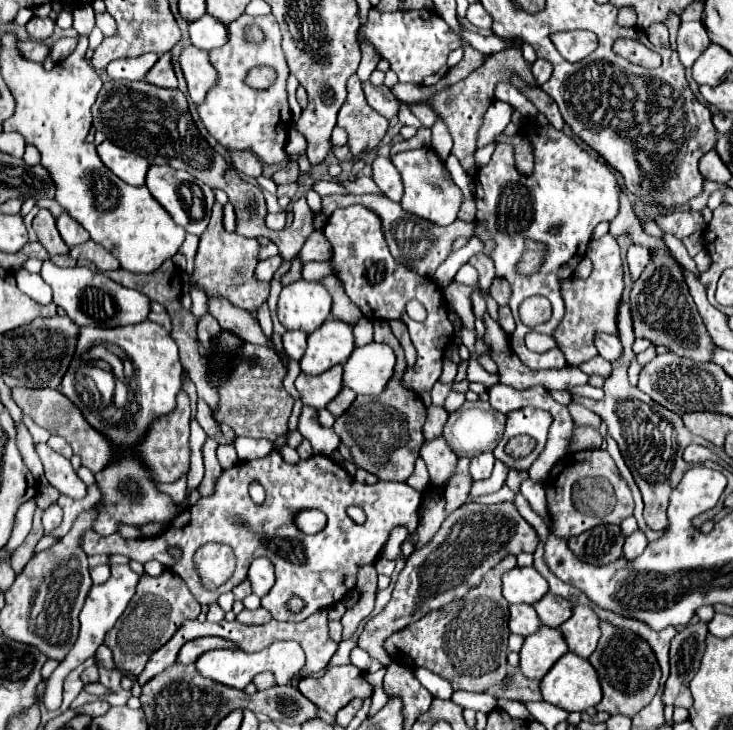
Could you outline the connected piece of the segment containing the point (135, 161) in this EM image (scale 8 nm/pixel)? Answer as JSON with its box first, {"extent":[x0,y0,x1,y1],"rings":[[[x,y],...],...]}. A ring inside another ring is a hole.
{"extent":[98,139,150,185],"rings":[[[108,139],[98,145],[98,155],[100,155],[102,163],[122,181],[126,181],[130,185],[144,185],[146,171],[150,167],[144,157],[130,153],[130,151],[114,145]]]}

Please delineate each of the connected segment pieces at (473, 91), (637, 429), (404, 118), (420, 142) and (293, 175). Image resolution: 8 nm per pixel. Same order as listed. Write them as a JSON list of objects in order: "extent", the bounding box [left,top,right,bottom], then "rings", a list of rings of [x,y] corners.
[{"extent":[418,47,536,171],"rings":[[[520,47],[518,49],[506,49],[506,51],[500,51],[500,53],[492,55],[492,59],[488,59],[482,67],[478,67],[474,73],[470,73],[464,81],[458,81],[456,85],[446,87],[440,93],[432,95],[428,101],[418,103],[418,105],[428,105],[434,111],[438,111],[438,115],[442,117],[442,121],[446,123],[446,127],[448,127],[448,131],[454,139],[452,153],[458,157],[464,171],[470,171],[474,167],[476,133],[478,133],[478,127],[482,123],[482,115],[486,113],[490,103],[494,101],[494,87],[496,87],[498,81],[508,81],[512,73],[518,73],[528,85],[536,85],[532,81],[532,75],[530,75],[530,65],[524,61]]]},{"extent":[572,299,710,531],"rings":[[[624,299],[618,305],[618,337],[620,337],[622,347],[624,347],[622,359],[618,359],[618,363],[612,363],[612,373],[604,383],[604,393],[606,393],[604,399],[596,401],[596,399],[588,399],[588,397],[572,397],[572,401],[598,413],[608,423],[608,431],[616,439],[626,465],[632,471],[636,485],[640,487],[640,493],[644,499],[644,519],[646,519],[648,527],[656,529],[656,531],[664,531],[668,525],[668,519],[666,519],[668,497],[670,497],[672,489],[680,483],[682,475],[690,467],[682,459],[684,449],[690,443],[698,443],[704,447],[708,447],[710,443],[698,435],[692,435],[684,427],[680,415],[660,407],[646,393],[642,393],[638,387],[632,387],[628,383],[626,371],[628,371],[630,361],[634,357],[634,351],[632,351],[634,331],[632,331],[632,321],[630,321],[630,307]]]},{"extent":[397,103,422,129],"rings":[[[402,103],[400,107],[400,111],[397,115],[399,121],[402,123],[402,125],[405,126],[412,126],[416,129],[422,127],[422,123],[418,120],[416,116],[414,116],[411,111],[409,110],[408,106]]]},{"extent":[390,129,430,155],"rings":[[[418,129],[418,133],[412,137],[412,139],[402,140],[392,147],[390,155],[396,155],[400,151],[406,151],[411,149],[420,149],[420,147],[428,147],[430,145],[430,131],[428,129]]]},{"extent":[272,159,298,185],"rings":[[[290,159],[288,163],[288,169],[282,169],[282,171],[276,171],[272,175],[272,181],[276,185],[288,185],[288,183],[296,183],[298,179],[298,163],[294,159]]]}]

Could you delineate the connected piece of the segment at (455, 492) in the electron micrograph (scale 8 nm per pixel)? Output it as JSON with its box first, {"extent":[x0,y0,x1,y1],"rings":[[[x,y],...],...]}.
{"extent":[444,457,474,515],"rings":[[[460,457],[458,471],[456,471],[454,479],[448,483],[446,491],[444,491],[446,515],[450,515],[452,511],[456,511],[458,507],[462,507],[466,503],[472,483],[474,483],[474,479],[470,475],[470,457]]]}

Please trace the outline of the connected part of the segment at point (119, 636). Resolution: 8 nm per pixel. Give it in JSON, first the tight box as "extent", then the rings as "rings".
{"extent":[104,571,200,675],"rings":[[[170,571],[158,577],[144,573],[126,611],[120,615],[118,623],[106,633],[104,645],[112,649],[114,661],[122,671],[140,675],[150,653],[158,651],[164,643],[168,643],[174,631],[178,631],[178,627],[182,627],[186,619],[198,619],[198,615],[200,615],[200,605],[194,599],[194,595],[190,595],[190,589],[178,575]]]}

